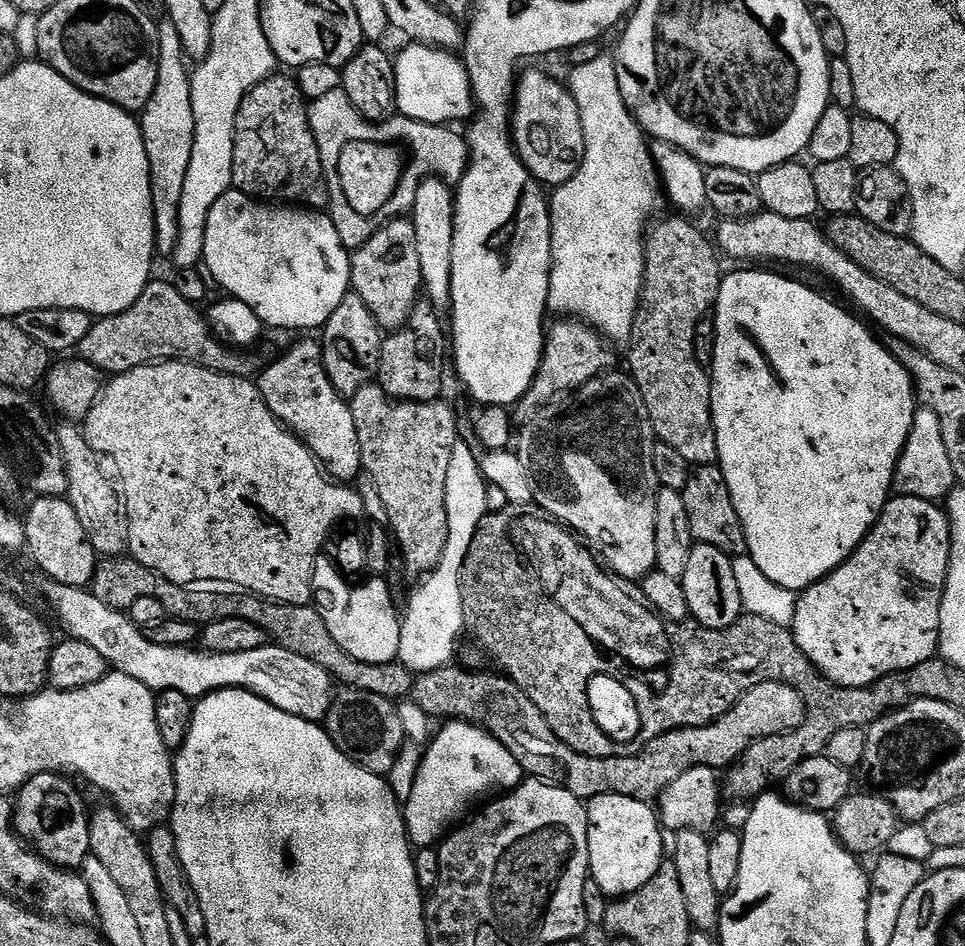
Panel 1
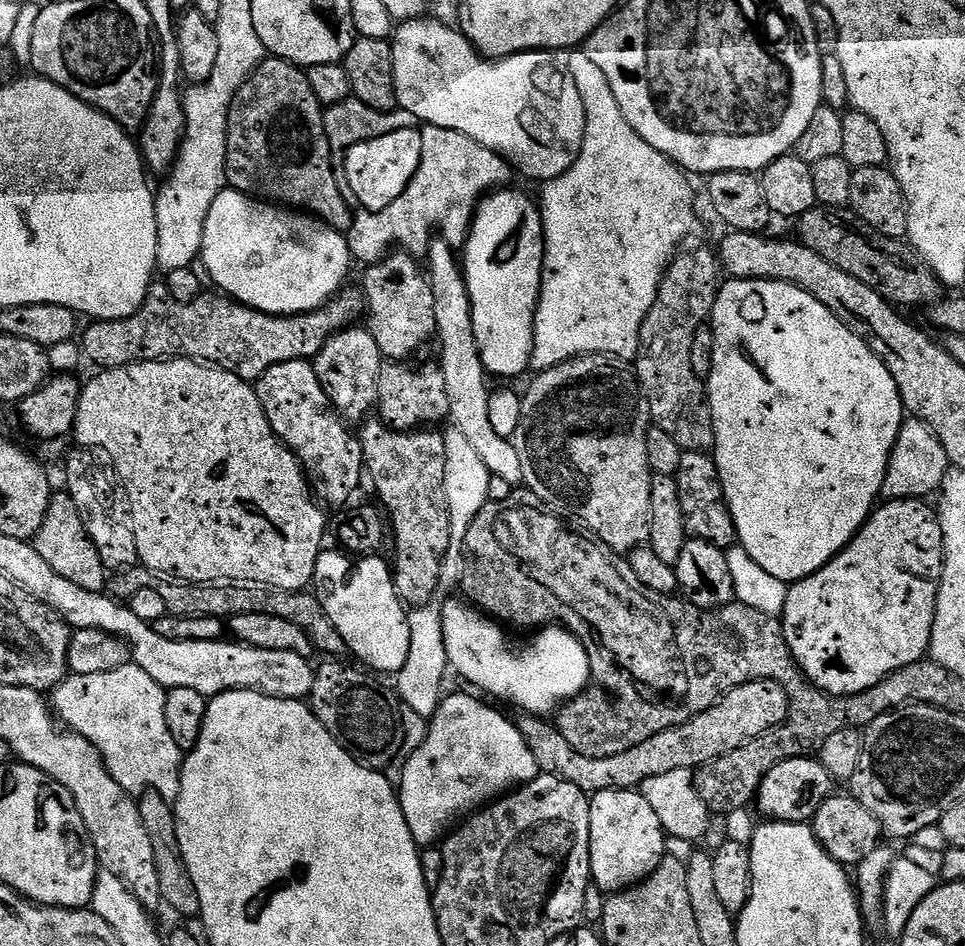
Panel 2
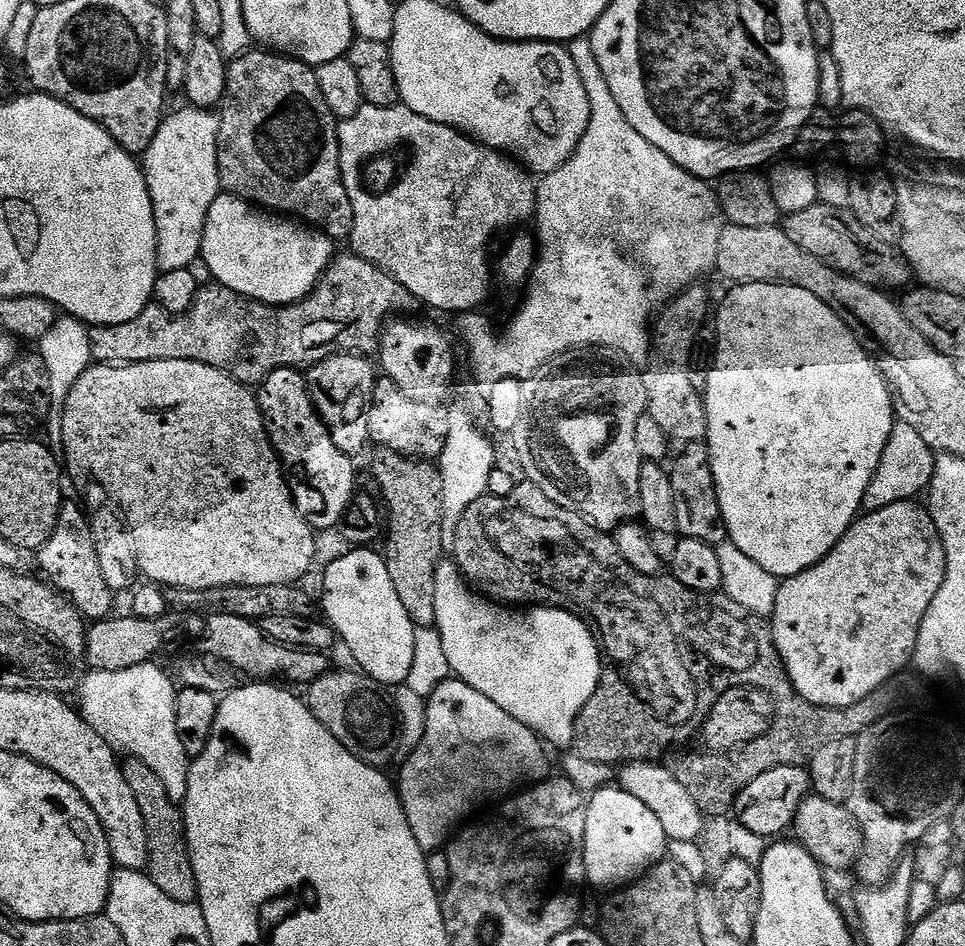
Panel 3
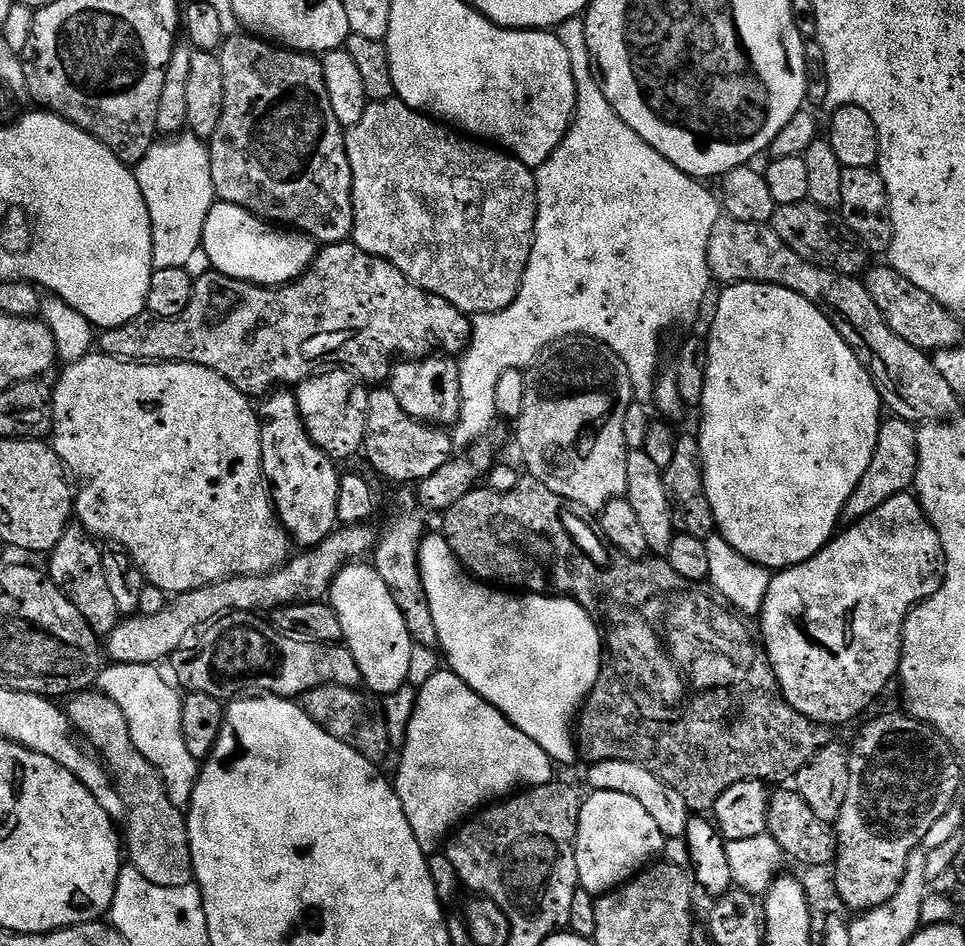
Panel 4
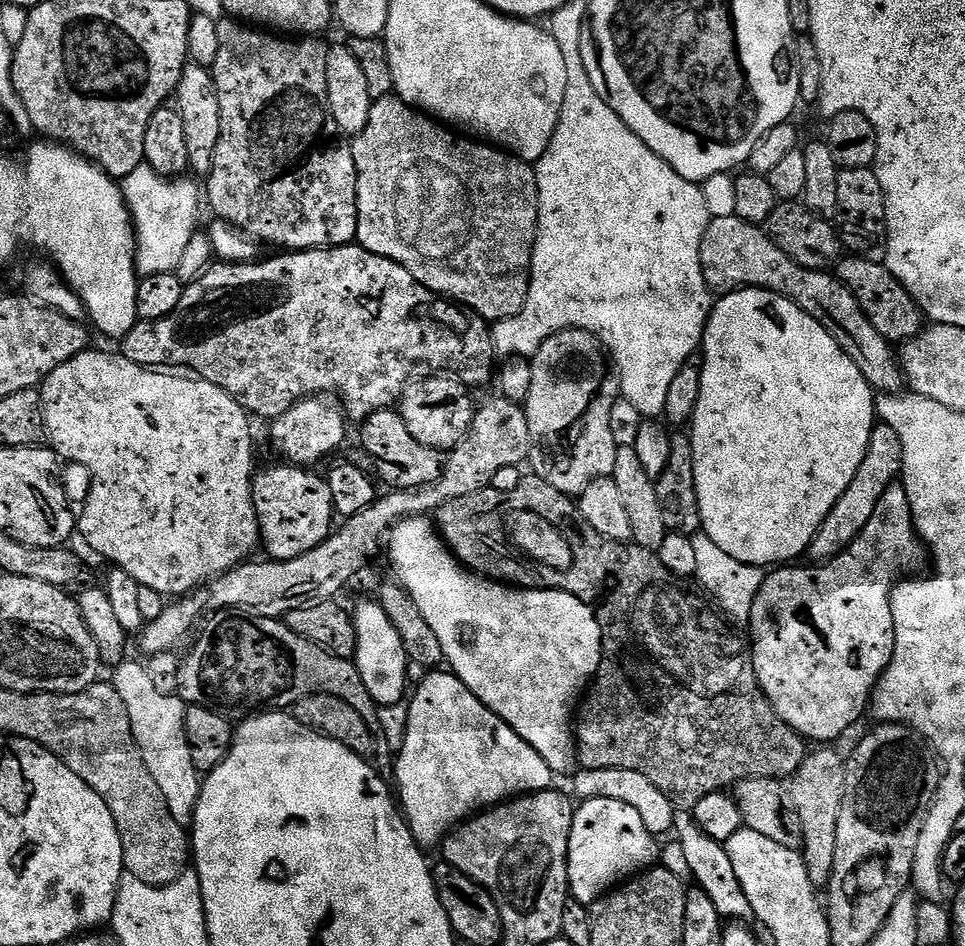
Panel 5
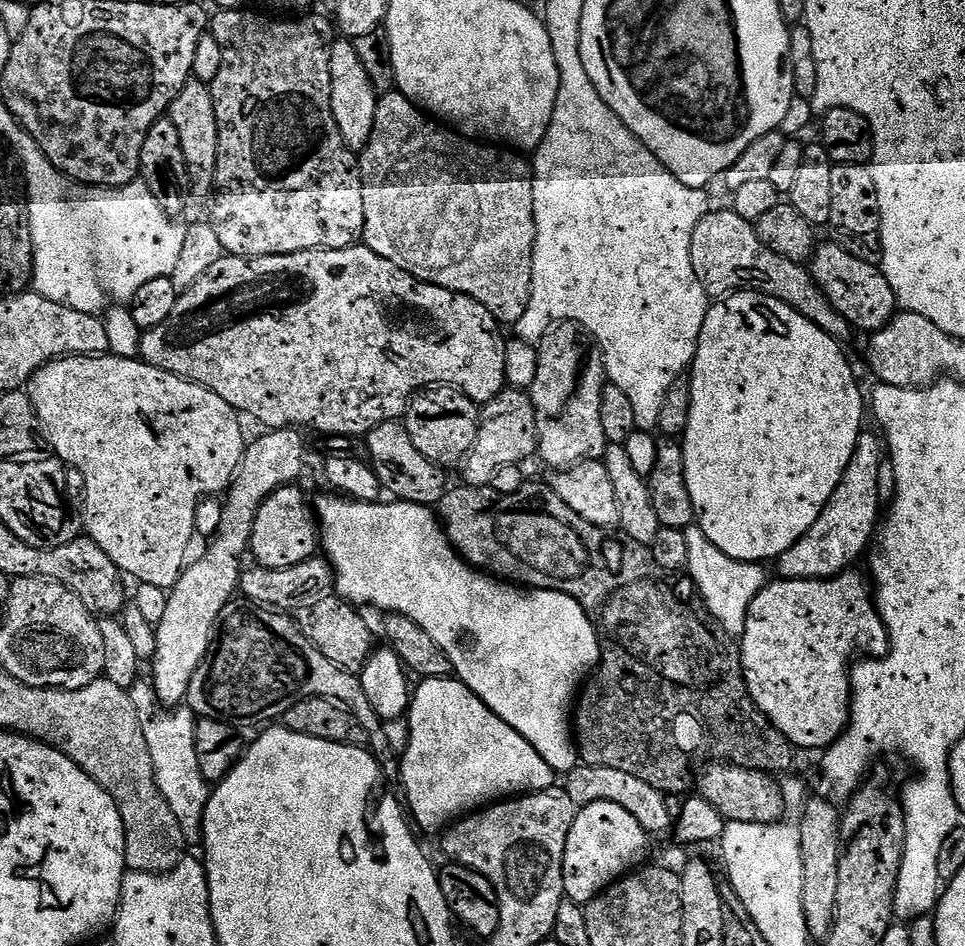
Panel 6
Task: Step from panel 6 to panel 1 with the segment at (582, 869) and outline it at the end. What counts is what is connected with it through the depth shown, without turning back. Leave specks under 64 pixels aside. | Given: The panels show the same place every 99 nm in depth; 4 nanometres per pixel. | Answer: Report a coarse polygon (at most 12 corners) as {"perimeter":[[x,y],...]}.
{"perimeter":[[587,801],[591,875],[608,898],[665,863],[649,801]]}

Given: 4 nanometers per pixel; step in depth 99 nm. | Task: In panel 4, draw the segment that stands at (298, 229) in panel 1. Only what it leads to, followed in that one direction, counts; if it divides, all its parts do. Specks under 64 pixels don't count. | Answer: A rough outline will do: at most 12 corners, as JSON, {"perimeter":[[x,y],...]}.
{"perimeter":[[217,202],[204,253],[223,276],[278,288],[317,241]]}

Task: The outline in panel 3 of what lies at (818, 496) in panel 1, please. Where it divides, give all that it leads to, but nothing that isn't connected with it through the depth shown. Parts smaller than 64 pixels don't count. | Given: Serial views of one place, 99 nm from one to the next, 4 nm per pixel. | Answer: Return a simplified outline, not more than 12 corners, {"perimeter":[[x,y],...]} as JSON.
{"perimeter":[[738,284],[702,389],[728,540],[778,578],[861,515],[876,361]]}

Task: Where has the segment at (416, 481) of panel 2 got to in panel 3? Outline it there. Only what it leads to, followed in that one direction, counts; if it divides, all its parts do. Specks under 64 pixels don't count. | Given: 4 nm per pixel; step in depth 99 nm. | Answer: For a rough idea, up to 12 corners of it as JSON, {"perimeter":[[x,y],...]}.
{"perimeter":[[383,450],[394,590],[417,628],[436,623],[446,552],[435,463]]}

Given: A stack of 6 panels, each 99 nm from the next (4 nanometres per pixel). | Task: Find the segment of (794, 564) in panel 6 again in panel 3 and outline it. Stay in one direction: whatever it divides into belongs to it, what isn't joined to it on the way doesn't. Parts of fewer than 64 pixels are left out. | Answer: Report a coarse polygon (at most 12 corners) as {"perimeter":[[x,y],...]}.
{"perimeter":[[893,423],[866,486],[864,512],[915,501],[937,453]]}

